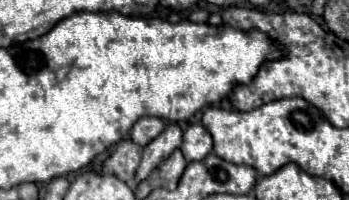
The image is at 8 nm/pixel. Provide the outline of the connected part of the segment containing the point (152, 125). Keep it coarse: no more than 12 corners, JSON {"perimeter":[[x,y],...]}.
{"perimeter":[[142,117],[130,137],[144,147],[164,129],[162,119]]}

